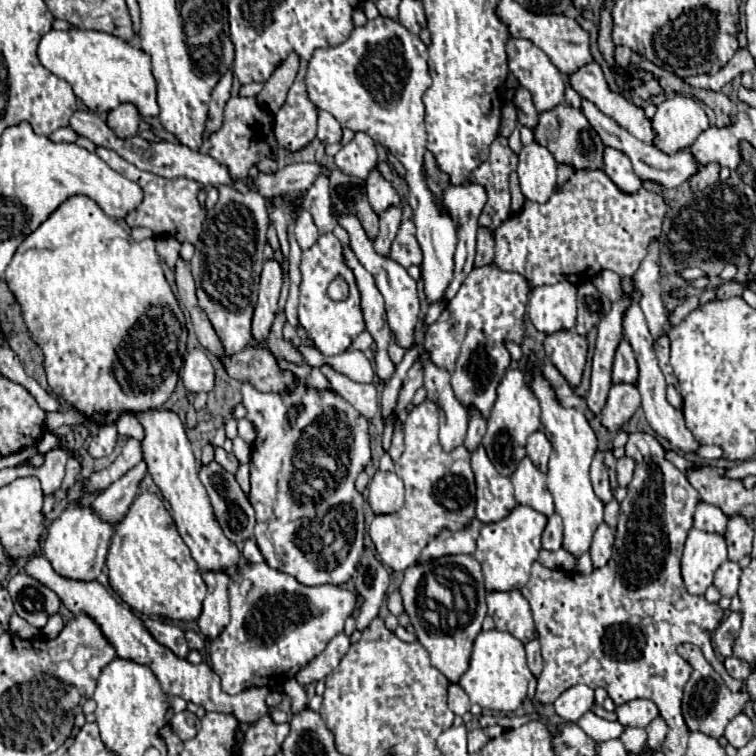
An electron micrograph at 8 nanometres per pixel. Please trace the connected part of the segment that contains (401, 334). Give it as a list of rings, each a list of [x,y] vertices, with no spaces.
[[[333,208],[333,216],[337,218],[337,222],[349,232],[349,238],[351,238],[351,250],[355,252],[355,256],[359,258],[359,262],[365,266],[367,272],[373,274],[377,286],[379,286],[379,292],[383,294],[385,298],[385,308],[387,308],[387,320],[389,320],[389,328],[391,332],[397,336],[397,342],[403,346],[403,348],[411,348],[413,346],[413,330],[419,321],[419,298],[417,298],[417,284],[415,280],[407,274],[407,270],[403,266],[399,266],[397,262],[389,260],[387,256],[381,256],[375,252],[373,248],[373,240],[367,238],[359,218],[355,218],[355,214],[339,214],[335,208]]]

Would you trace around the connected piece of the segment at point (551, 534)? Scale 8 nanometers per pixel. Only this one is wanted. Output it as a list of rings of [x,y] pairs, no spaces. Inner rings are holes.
[[[559,514],[549,516],[541,544],[545,550],[553,550],[553,552],[563,546],[563,520],[559,518]]]

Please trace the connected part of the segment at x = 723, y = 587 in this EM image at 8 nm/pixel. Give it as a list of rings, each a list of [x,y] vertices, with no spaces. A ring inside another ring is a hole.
[[[723,562],[719,566],[719,570],[715,572],[715,580],[713,584],[719,588],[719,592],[727,598],[733,598],[737,594],[737,586],[739,586],[739,576],[741,576],[741,568],[737,562]]]

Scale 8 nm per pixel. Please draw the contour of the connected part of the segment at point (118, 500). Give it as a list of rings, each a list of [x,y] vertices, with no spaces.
[[[145,462],[137,464],[133,470],[129,470],[123,478],[119,478],[117,482],[113,482],[107,490],[103,490],[93,502],[91,502],[91,510],[109,524],[117,524],[125,512],[129,510],[133,498],[137,496],[137,484],[141,482],[141,478],[145,476],[147,466]]]

